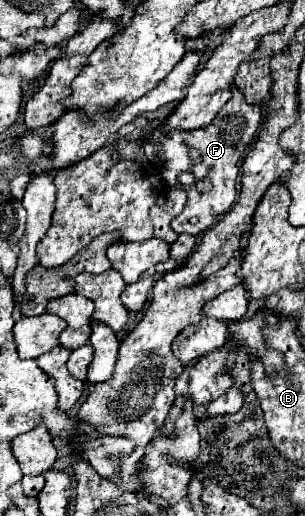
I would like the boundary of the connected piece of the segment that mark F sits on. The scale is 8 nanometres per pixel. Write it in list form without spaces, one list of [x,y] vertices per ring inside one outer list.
[[[238,87],[232,89],[230,101],[220,109],[216,119],[200,131],[172,131],[160,143],[144,143],[146,159],[150,161],[154,173],[158,173],[168,187],[182,187],[176,177],[182,171],[190,171],[196,181],[186,189],[188,203],[184,211],[172,219],[172,229],[176,233],[202,235],[214,223],[218,223],[232,207],[236,199],[236,179],[238,179],[238,161],[254,139],[262,123],[262,113],[258,105],[246,103]]]

